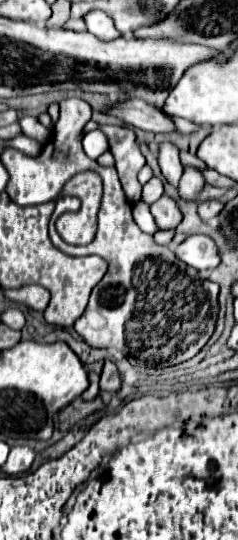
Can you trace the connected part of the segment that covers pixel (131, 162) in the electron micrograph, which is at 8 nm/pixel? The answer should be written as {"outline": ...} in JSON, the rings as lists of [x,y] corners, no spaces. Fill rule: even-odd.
{"outline":[[[100,126],[100,130],[108,138],[110,152],[116,160],[116,170],[118,170],[118,176],[122,182],[122,190],[124,190],[128,202],[136,204],[140,200],[140,192],[142,192],[142,186],[136,176],[142,170],[142,166],[146,164],[146,160],[136,144],[134,130],[126,128],[126,126]]]}

